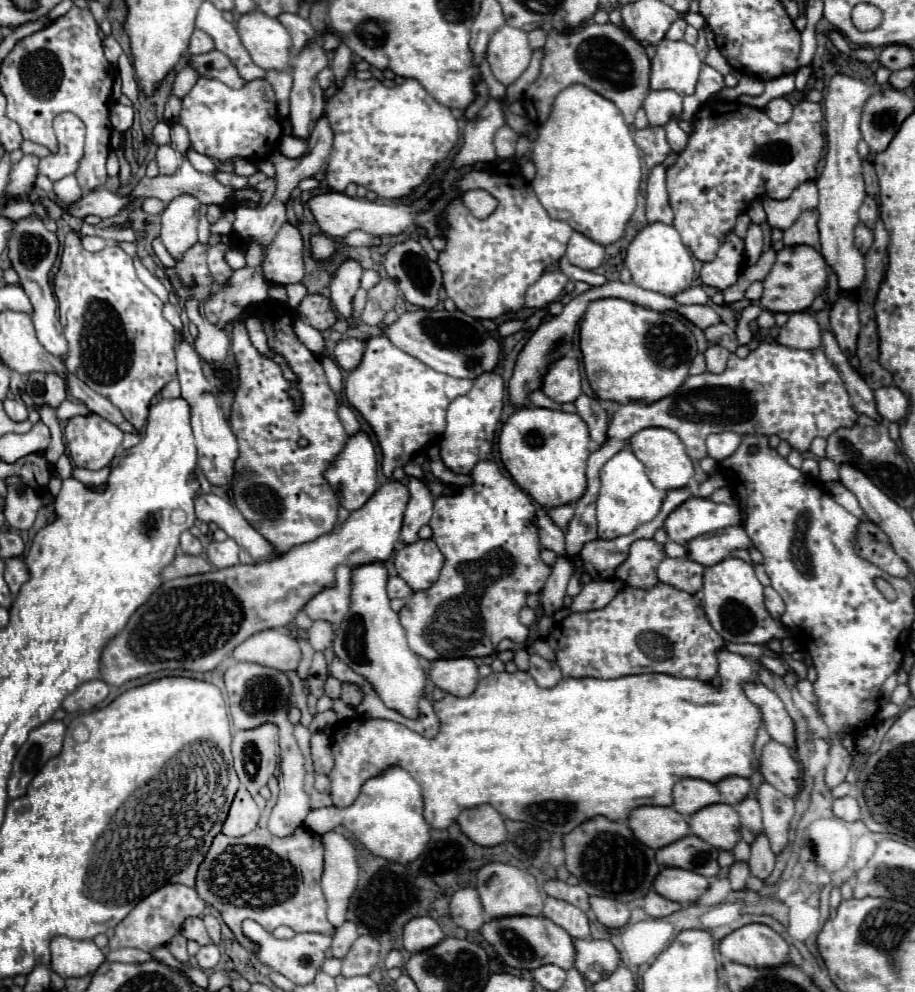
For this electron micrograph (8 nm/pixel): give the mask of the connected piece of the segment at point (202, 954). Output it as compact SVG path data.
M214 944L202 946L202 948L198 950L198 954L196 954L196 960L198 960L198 966L200 966L202 970L214 968L214 966L218 964L218 960L220 960L220 950L218 950L218 946L214 946Z

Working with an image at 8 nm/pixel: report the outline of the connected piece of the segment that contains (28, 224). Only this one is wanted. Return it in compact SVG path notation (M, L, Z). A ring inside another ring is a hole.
M22 218L16 222L12 234L8 236L8 260L12 264L12 268L16 270L16 274L20 276L20 286L24 288L24 292L28 294L34 314L32 314L32 322L38 334L38 342L56 358L66 358L68 352L68 344L60 326L60 318L56 314L58 310L58 302L54 296L54 290L50 286L48 280L48 272L52 270L56 258L58 258L58 238L54 232L50 232L44 222L40 218Z

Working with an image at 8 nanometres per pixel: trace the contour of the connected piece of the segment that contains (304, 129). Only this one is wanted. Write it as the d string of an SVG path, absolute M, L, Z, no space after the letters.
M322 40L308 44L300 54L296 54L292 58L294 86L292 86L292 94L290 94L290 122L292 122L292 134L302 140L308 140L316 120L324 112L324 92L316 80L316 72L320 72L322 68L326 68L326 52L322 50Z

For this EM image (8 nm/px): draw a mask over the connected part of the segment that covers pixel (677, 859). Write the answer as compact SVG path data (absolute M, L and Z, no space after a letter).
M688 834L656 850L656 860L660 862L660 866L684 868L684 870L702 874L706 878L714 878L720 874L718 850L714 846L708 846L708 842L704 842L702 838L696 838L694 834Z

